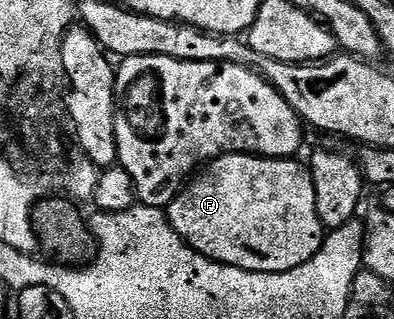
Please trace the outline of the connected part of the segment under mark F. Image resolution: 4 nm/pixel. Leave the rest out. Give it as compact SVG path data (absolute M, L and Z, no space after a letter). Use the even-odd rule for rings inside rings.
M236 154L234 156L221 156L218 160L211 161L206 165L184 187L183 191L166 208L167 221L173 226L173 230L185 241L193 250L197 250L205 258L217 261L218 264L228 264L237 266L241 270L250 272L288 272L305 262L309 262L323 248L325 239L325 229L321 218L317 214L317 198L315 197L315 187L311 181L310 171L306 167L299 165L298 159L290 160L271 160L268 156L248 156L246 154Z

